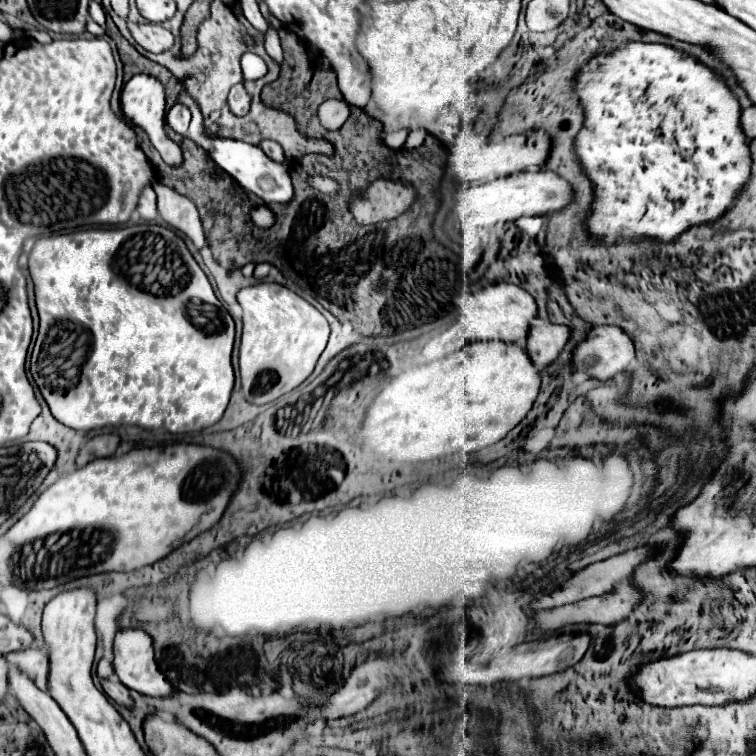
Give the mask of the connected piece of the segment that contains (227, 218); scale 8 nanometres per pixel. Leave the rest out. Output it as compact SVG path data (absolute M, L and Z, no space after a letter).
M168 130L168 136L172 140L176 140L182 148L184 154L184 164L180 168L170 168L166 164L152 164L154 172L160 176L160 182L164 182L166 186L174 188L178 194L190 198L198 212L200 212L200 220L204 224L204 232L206 232L206 240L210 242L210 250L212 256L218 260L220 266L226 268L236 268L238 266L238 248L236 248L236 240L240 234L246 234L246 210L252 206L250 198L248 198L248 206L242 204L234 204L232 208L232 188L228 192L228 174L214 164L214 160L200 148L196 146L190 138L180 136L172 130Z

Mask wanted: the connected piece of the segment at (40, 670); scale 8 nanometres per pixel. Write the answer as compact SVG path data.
M24 648L6 654L6 662L24 672L40 690L48 688L48 656L38 648Z

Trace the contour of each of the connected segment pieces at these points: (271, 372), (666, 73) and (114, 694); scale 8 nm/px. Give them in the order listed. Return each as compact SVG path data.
M264 282L248 286L236 298L244 310L240 342L242 394L250 404L268 404L300 386L312 374L326 348L330 328L312 304L280 284Z
M632 42L616 52L608 52L606 56L600 56L586 64L582 72L578 74L578 90L582 98L582 106L586 110L586 122L576 136L576 154L582 164L582 170L586 176L596 184L596 200L592 204L592 214L586 220L586 226L592 234L598 234L604 238L604 242L616 242L618 238L632 238L634 242L644 238L658 238L660 242L672 242L682 232L686 232L690 226L698 226L704 222L712 222L724 212L732 202L734 194L748 182L750 178L750 152L748 152L748 136L740 130L740 106L734 94L728 90L728 86L722 82L720 76L716 76L710 68L698 64L694 58L684 56L682 52L674 50L672 46L664 44L644 44L644 42Z
M106 678L106 680L100 680L102 684L102 690L116 702L116 704L122 704L122 706L134 706L134 700L130 698L130 690L116 678Z

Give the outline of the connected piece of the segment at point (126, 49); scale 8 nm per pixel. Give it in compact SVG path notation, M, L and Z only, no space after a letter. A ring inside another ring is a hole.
M108 20L106 34L108 34L108 36L116 42L116 46L118 46L120 58L122 58L122 62L124 62L124 76L134 76L134 74L142 74L142 72L144 72L144 74L150 74L150 76L158 78L164 86L170 86L170 88L182 86L180 80L178 80L170 70L166 70L164 66L160 66L160 64L148 60L146 56L142 56L142 54L120 34L120 30L114 26L112 20Z

